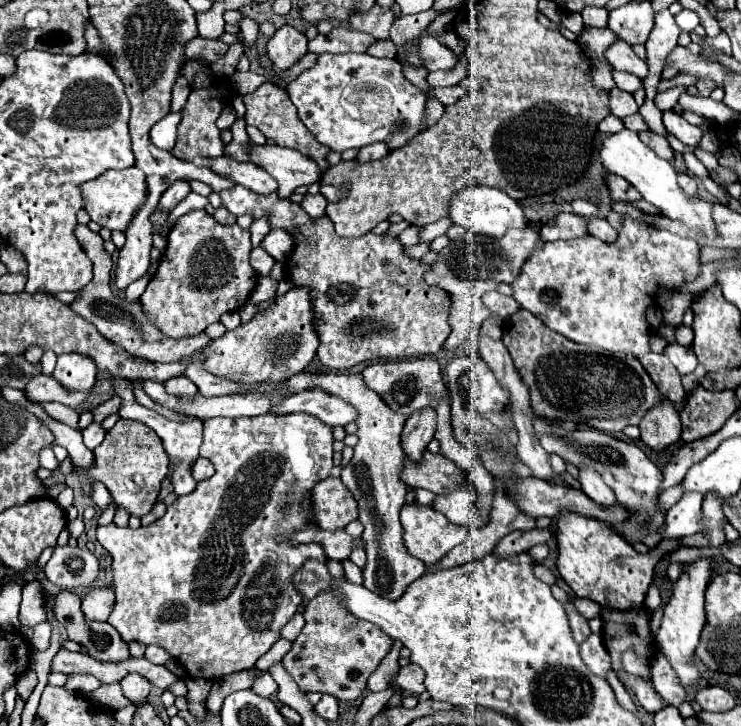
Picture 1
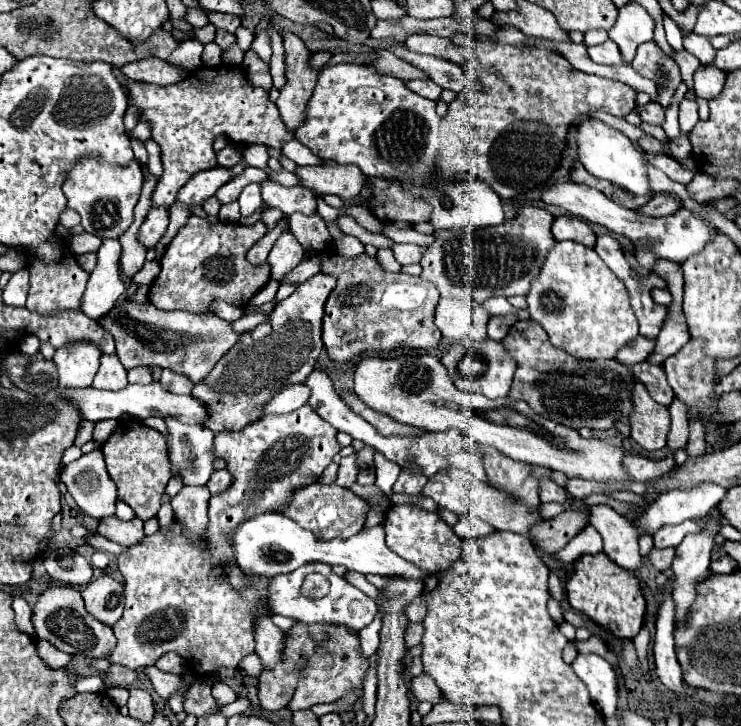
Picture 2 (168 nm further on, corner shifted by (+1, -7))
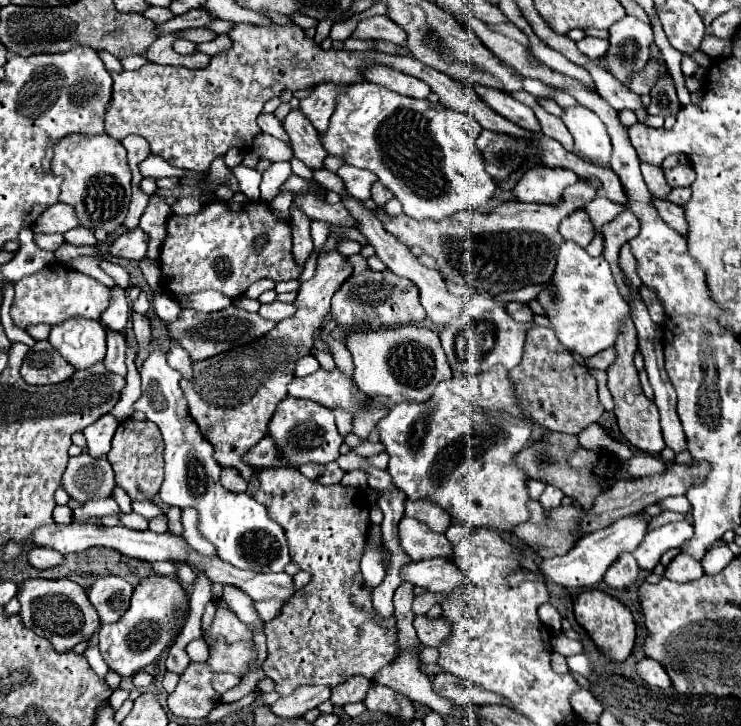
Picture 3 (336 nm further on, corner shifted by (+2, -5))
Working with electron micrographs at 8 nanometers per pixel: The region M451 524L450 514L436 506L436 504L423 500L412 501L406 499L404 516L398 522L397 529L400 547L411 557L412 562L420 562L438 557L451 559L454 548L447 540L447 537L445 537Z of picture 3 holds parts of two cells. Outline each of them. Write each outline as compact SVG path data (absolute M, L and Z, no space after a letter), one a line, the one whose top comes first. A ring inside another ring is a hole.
M406 499L404 515L420 520L420 522L427 524L432 532L438 534L446 534L452 524L450 514L447 511L439 508L436 504L423 500Z
M402 516L398 522L397 534L400 547L411 557L412 562L420 562L431 558L451 559L453 547L445 534L432 532L427 524L416 518Z

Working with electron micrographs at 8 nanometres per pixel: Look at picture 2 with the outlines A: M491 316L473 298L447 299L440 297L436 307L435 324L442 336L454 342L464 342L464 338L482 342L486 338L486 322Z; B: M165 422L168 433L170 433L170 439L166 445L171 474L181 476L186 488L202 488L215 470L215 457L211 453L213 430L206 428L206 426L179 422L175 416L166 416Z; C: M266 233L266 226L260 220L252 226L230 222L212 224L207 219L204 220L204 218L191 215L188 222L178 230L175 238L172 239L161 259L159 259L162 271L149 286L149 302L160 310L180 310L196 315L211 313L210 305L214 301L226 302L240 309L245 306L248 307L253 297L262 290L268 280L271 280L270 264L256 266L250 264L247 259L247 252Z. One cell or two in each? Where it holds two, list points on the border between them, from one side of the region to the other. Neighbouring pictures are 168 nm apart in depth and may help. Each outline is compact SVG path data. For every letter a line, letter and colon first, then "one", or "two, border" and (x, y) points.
A: one
B: one
C: one

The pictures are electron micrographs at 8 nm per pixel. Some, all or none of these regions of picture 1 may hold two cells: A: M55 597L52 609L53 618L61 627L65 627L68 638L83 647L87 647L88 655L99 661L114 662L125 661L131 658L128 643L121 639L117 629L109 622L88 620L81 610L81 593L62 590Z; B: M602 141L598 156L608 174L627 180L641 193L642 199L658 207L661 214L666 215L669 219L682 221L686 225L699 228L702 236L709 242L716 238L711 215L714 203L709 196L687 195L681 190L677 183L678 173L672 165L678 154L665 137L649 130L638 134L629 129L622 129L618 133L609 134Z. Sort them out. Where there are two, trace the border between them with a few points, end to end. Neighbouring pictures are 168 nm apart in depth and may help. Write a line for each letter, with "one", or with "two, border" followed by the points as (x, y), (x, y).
A: one
B: two, border (639, 134), (638, 136), (657, 155), (671, 162)

